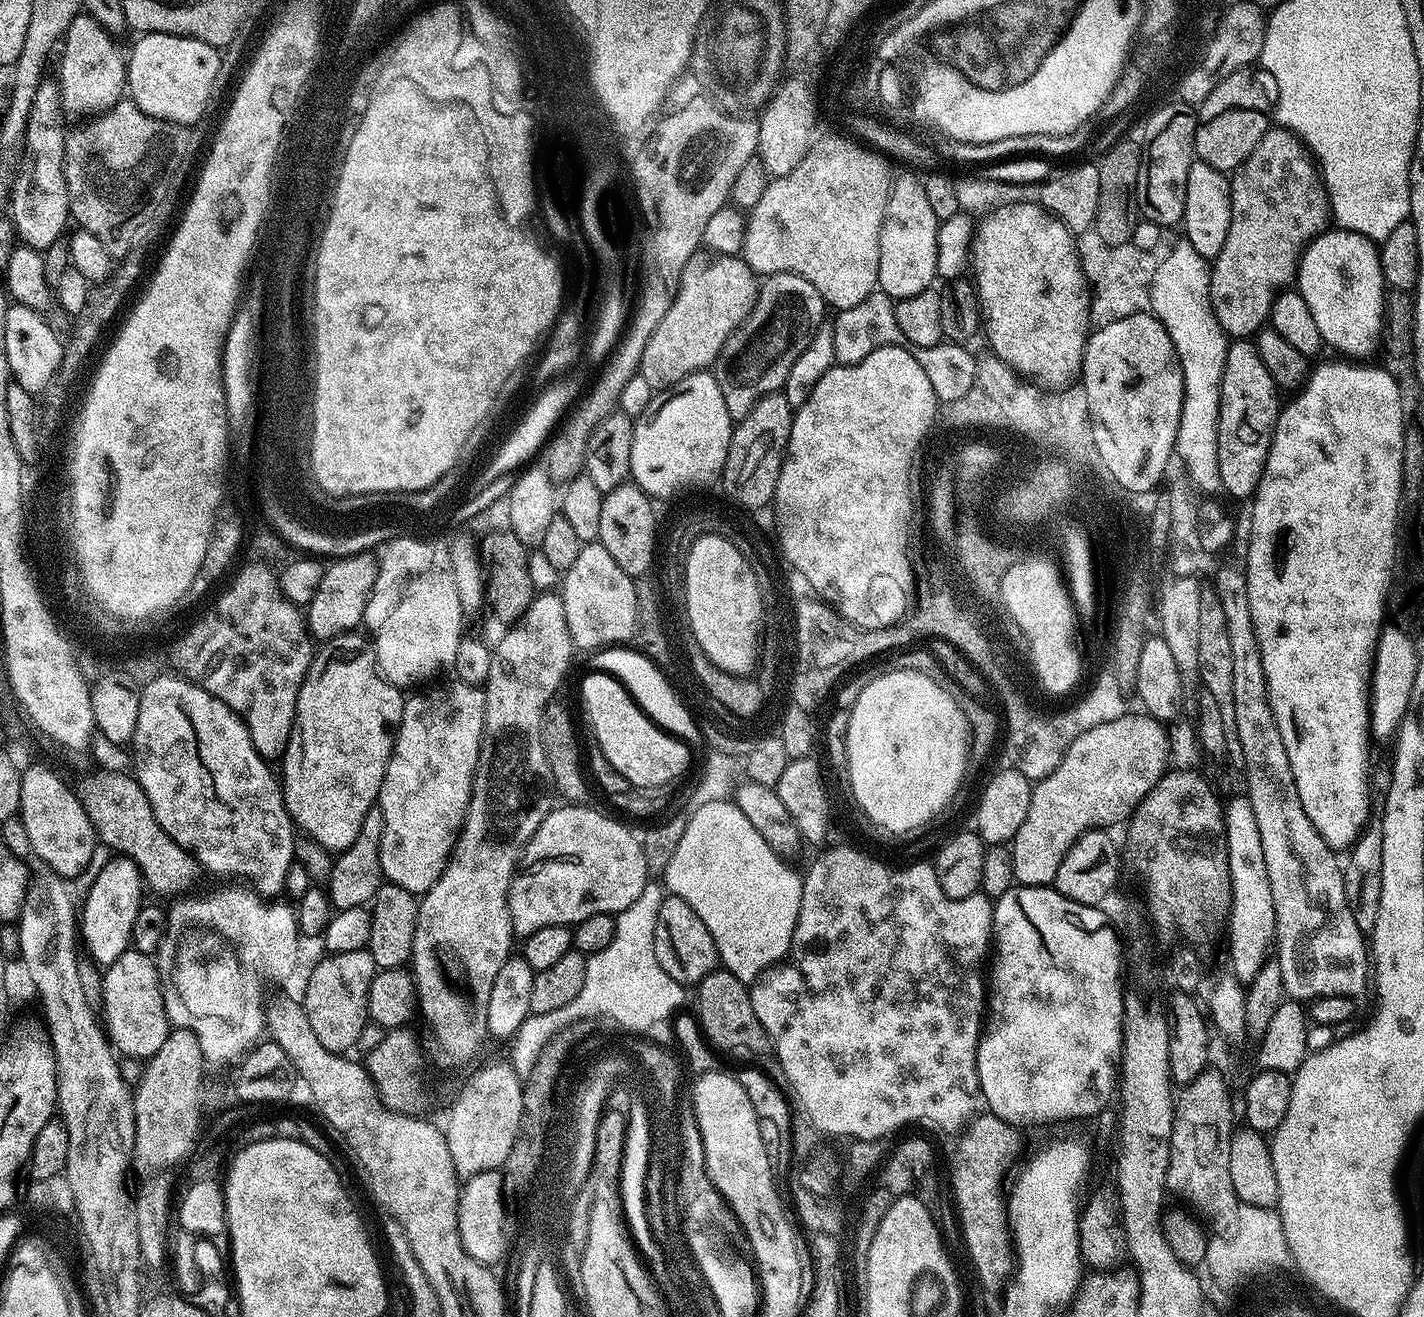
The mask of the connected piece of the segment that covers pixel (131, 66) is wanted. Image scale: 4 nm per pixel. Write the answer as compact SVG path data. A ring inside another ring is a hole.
M146 32L139 39L126 56L126 92L132 103L159 120L185 126L198 123L220 76L221 53L189 36Z

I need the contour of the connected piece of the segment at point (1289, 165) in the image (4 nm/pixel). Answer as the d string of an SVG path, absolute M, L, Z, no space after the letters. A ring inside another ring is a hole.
M1279 126L1269 127L1262 142L1250 150L1250 158L1246 158L1246 162L1231 173L1230 183L1230 234L1226 234L1226 243L1210 264L1210 302L1214 318L1223 332L1230 338L1244 338L1259 332L1269 323L1277 292L1296 279L1301 252L1312 237L1329 227L1330 209L1320 169L1299 137Z

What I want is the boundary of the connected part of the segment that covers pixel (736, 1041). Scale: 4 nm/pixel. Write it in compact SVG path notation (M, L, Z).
M717 970L706 974L699 984L695 985L696 1009L700 1030L704 1039L717 1053L729 1052L732 1056L744 1056L753 1052L760 1056L770 1048L770 1041L762 1022L758 1022L758 1014L754 1014L752 994L749 985L744 984L734 974Z

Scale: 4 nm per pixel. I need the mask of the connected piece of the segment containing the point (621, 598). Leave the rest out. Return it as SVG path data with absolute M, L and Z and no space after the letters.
M588 542L581 547L574 566L563 573L562 587L559 589L562 606L566 610L566 626L570 626L570 638L577 649L592 648L603 650L612 646L612 638L623 638L626 642L624 630L614 630L614 616L630 616L633 618L638 613L636 607L637 581L610 558L606 546L598 542Z

